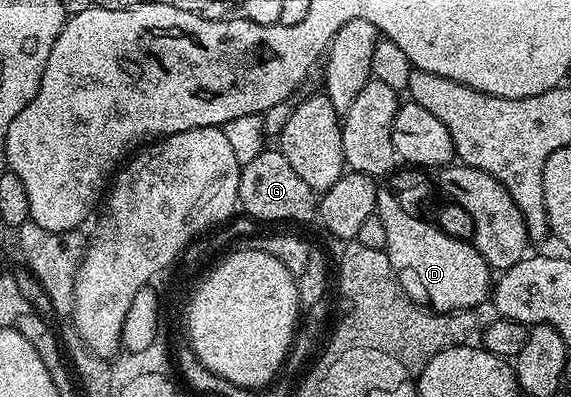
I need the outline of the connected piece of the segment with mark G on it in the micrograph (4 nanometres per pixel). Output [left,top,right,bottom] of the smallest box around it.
[238,148,319,222]

